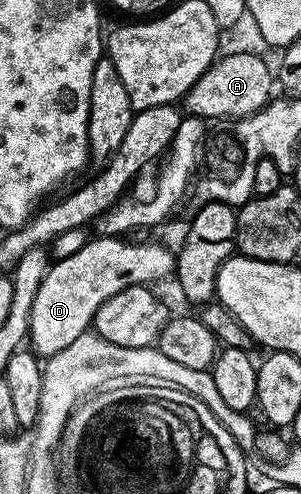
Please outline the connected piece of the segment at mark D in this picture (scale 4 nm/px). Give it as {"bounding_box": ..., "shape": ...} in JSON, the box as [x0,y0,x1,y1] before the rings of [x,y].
{"bounding_box":[28,236,176,359],"shape":[[[95,236],[76,255],[57,259],[47,269],[30,312],[28,345],[39,358],[47,359],[80,339],[94,324],[96,311],[112,295],[133,285],[149,286],[175,272],[176,257],[154,241],[126,241],[122,237]]]}

